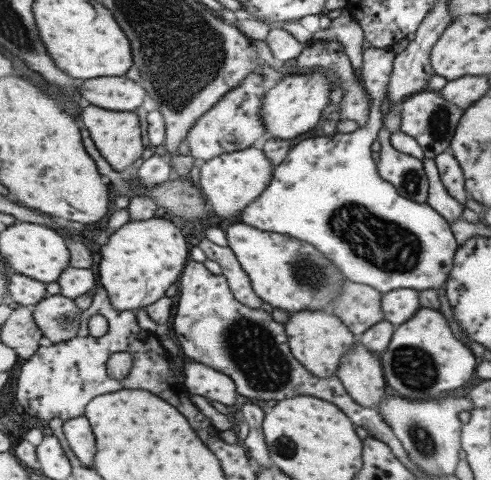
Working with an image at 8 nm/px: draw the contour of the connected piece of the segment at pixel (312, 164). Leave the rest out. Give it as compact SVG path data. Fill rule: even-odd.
M372 46L365 50L363 70L362 74L360 74L360 79L371 98L371 114L368 125L366 127L359 127L358 130L349 132L348 134L342 134L337 131L332 136L323 135L321 137L310 137L309 139L304 139L299 142L297 146L294 146L294 148L290 150L288 158L275 167L272 183L269 184L267 190L264 191L252 204L249 204L246 210L242 211L242 216L240 218L241 223L253 225L255 228L268 232L287 234L313 244L320 250L320 252L322 252L322 254L324 254L324 256L326 256L326 258L329 258L341 269L345 274L345 278L358 284L377 288L382 293L397 291L401 288L413 288L418 291L425 291L426 289L431 288L442 288L442 286L446 288L445 284L448 283L450 276L452 276L453 266L454 263L456 263L455 258L457 256L457 250L460 246L458 245L458 240L456 240L456 235L450 230L449 221L446 220L444 216L441 216L437 209L432 205L429 205L427 202L421 203L410 200L409 197L405 197L398 192L398 189L393 184L390 184L389 181L381 175L377 165L378 160L376 159L376 154L372 152L372 144L378 140L378 132L380 132L382 126L385 125L385 122L382 123L382 102L384 102L384 98L389 98L389 85L391 84L396 55L397 54L394 54L390 49L379 49Z

